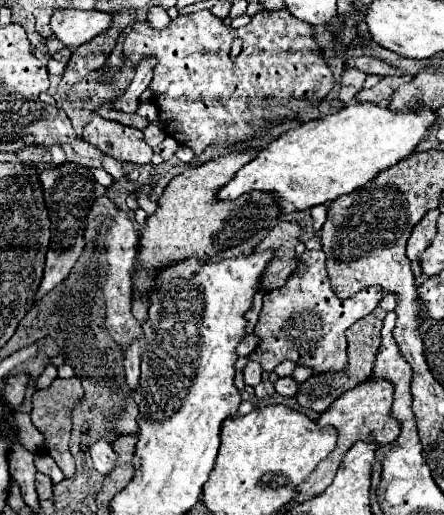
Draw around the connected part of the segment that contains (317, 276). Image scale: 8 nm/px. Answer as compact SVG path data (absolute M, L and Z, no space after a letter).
M310 252L296 256L298 262L306 262L304 272L294 272L288 276L282 288L270 290L264 294L264 306L260 312L260 320L254 328L254 336L258 344L248 360L262 362L262 370L272 372L276 364L284 360L296 358L298 366L306 366L312 374L326 374L326 372L340 372L346 370L348 356L346 356L346 338L344 332L360 318L368 316L382 300L382 288L370 286L358 292L354 298L340 300L334 296L328 284L326 272L320 270L320 264L326 262L324 252Z

